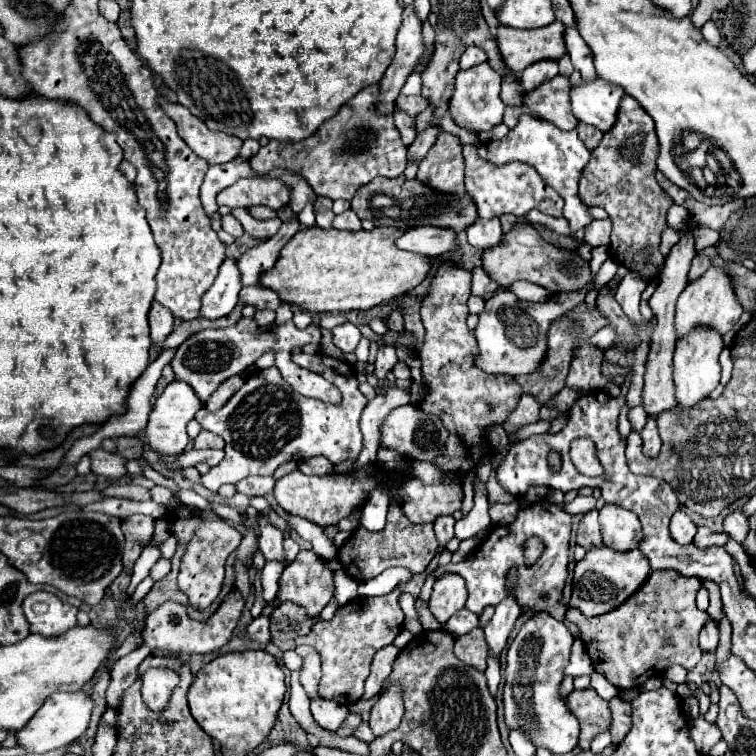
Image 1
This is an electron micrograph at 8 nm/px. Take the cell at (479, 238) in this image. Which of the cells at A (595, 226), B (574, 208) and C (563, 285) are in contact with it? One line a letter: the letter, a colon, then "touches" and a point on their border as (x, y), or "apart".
A: apart
B: apart
C: touches (494, 245)

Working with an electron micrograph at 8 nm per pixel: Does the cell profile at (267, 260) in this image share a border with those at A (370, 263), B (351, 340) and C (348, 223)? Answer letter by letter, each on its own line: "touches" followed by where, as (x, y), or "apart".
A: touches (279, 254)
B: apart
C: apart

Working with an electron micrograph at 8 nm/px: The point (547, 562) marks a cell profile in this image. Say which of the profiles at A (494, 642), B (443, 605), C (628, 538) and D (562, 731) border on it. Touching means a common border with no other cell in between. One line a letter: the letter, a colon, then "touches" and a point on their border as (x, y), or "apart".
A: touches (515, 601)
B: touches (460, 578)
C: apart
D: touches (549, 615)

